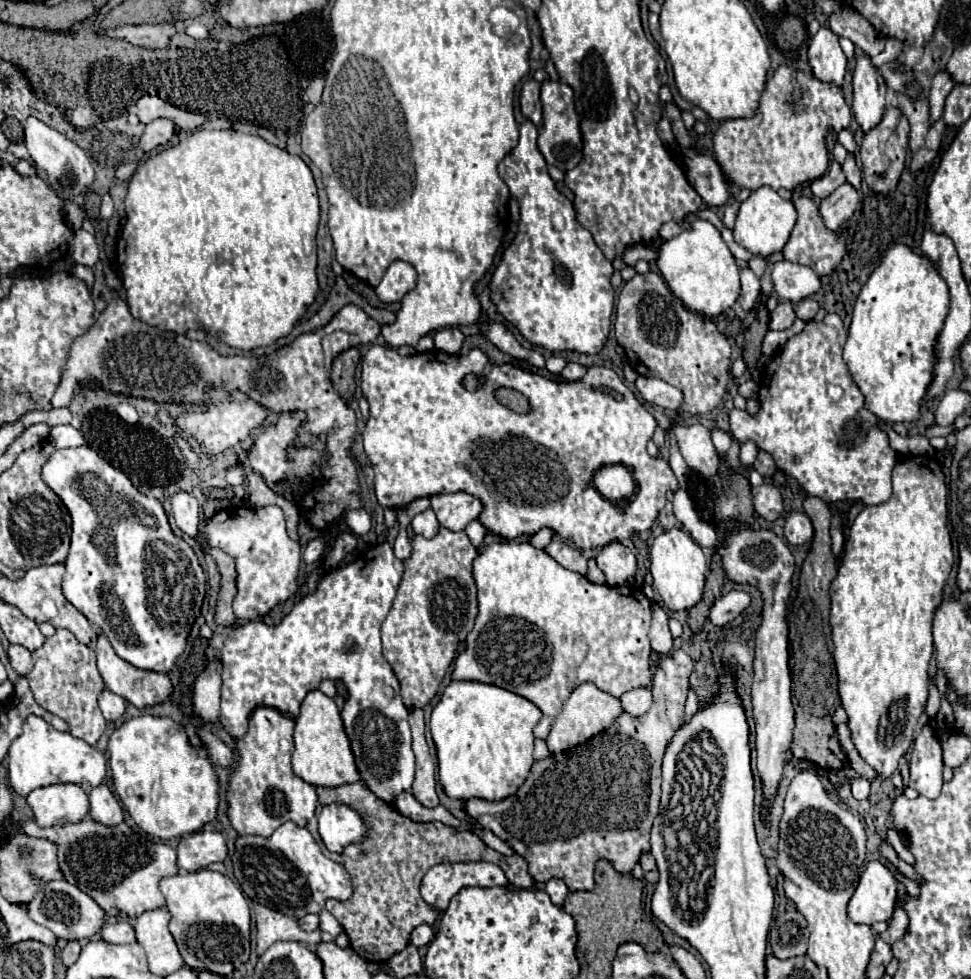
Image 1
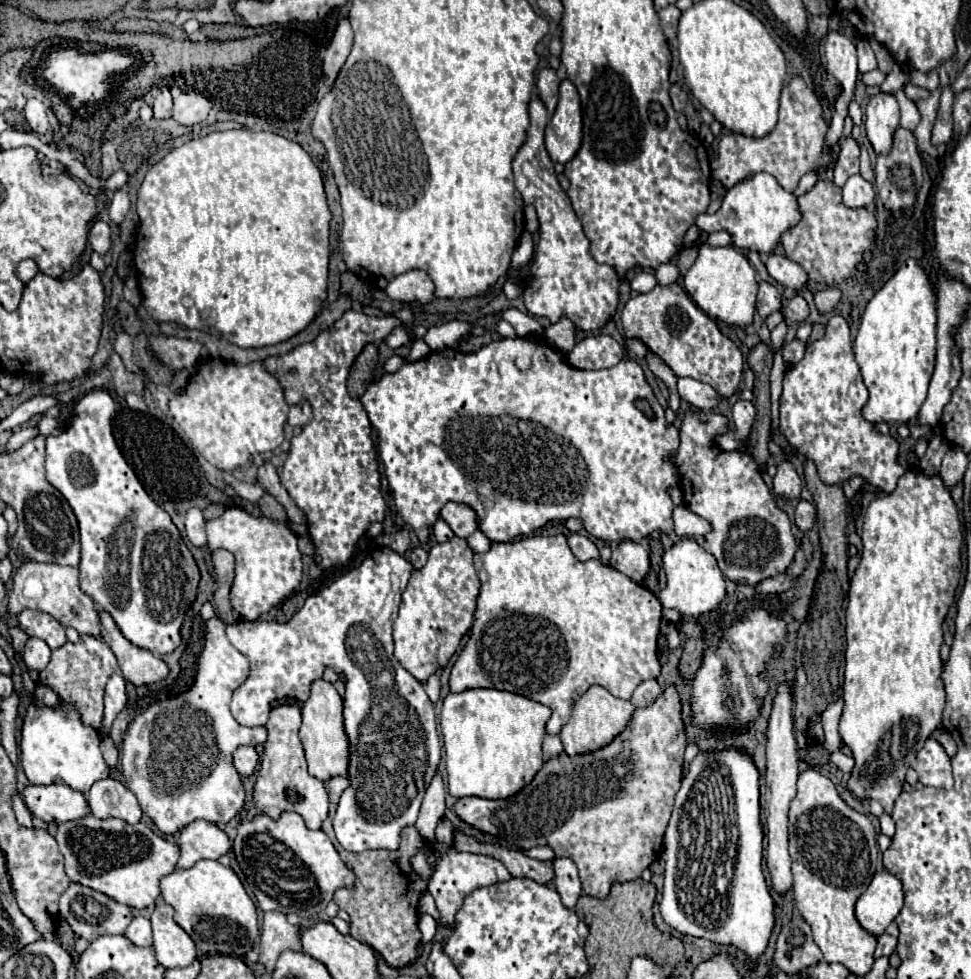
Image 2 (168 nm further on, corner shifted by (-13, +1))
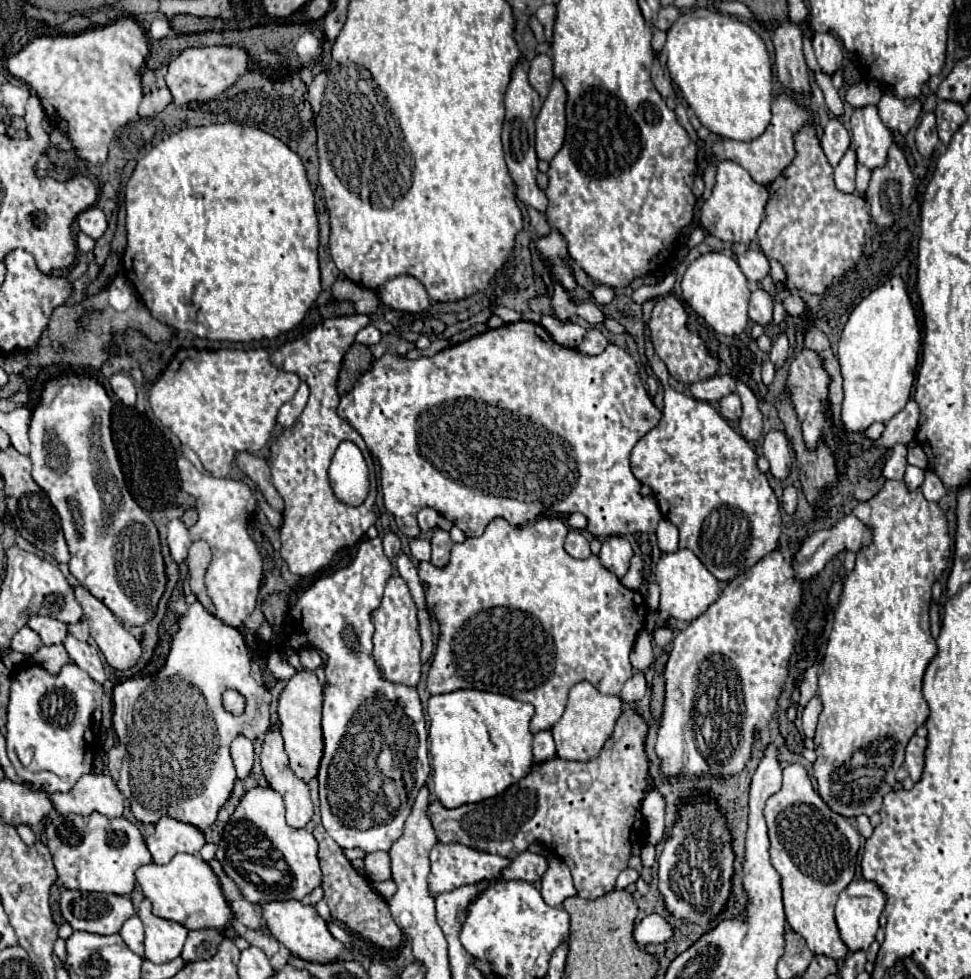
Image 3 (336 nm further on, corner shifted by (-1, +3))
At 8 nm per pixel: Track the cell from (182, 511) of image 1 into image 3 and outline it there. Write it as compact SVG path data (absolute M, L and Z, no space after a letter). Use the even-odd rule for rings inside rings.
M172 519L168 525L168 547L170 547L172 561L182 563L186 559L190 545L192 545L192 539L190 539L184 523L180 519Z

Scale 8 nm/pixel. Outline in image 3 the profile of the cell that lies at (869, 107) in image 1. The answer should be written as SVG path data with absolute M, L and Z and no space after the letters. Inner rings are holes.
M868 105L852 113L852 141L858 153L858 163L868 169L882 167L888 159L892 133L882 123L878 109Z

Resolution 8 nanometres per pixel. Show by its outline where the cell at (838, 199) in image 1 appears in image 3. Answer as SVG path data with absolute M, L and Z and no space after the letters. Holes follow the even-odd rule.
M850 147L842 161L834 167L834 181L836 181L836 187L844 193L854 193L856 185L854 185L854 177L856 177L856 153L854 149Z

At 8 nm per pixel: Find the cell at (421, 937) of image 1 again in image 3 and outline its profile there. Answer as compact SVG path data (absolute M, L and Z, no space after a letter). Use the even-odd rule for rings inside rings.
M438 843L432 853L430 853L430 861L432 861L432 871L430 871L430 891L436 895L452 891L456 887L462 887L466 883L478 883L482 879L496 879L500 877L500 871L510 865L512 859L506 859L502 855L492 855L492 853L484 853L484 851L476 851L470 849L466 845L460 843Z

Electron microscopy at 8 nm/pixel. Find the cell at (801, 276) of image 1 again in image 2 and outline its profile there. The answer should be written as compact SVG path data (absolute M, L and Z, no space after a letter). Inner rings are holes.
M770 255L766 259L766 269L784 287L790 287L794 291L808 289L808 275L806 275L804 267L800 267L798 263L790 261L788 257Z

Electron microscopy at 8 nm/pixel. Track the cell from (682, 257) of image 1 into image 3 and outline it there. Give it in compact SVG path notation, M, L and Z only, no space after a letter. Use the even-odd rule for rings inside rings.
M706 253L698 257L682 279L682 293L686 303L720 335L740 335L748 327L748 299L750 289L744 273L732 257L722 253Z

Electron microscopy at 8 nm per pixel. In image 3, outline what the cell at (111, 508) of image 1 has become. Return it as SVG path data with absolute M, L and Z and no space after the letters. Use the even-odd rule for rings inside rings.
M58 375L46 381L30 423L32 479L50 497L60 515L72 555L70 573L126 627L132 627L154 617L158 599L164 593L166 573L158 531L126 489L112 443L110 413L112 401L96 379ZM128 527L130 547L120 541ZM118 543L120 565L116 565Z

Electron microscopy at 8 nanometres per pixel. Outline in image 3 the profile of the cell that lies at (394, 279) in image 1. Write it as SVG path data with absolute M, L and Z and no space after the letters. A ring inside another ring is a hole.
M400 275L382 285L380 299L388 307L404 313L424 313L430 305L426 289L414 277L408 275Z

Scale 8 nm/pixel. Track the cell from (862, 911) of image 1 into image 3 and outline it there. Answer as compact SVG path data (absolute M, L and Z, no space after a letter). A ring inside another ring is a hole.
M864 879L852 881L844 889L844 893L838 897L836 911L834 911L836 913L836 925L840 931L840 937L842 937L842 941L850 953L866 951L870 947L870 943L874 941L874 935L878 931L878 919L880 919L880 913L884 909L884 903L886 903L886 897L878 889L878 885L864 881Z

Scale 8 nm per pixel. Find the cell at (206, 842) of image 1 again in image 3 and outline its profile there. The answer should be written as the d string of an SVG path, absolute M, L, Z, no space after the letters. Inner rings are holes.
M162 817L154 825L154 833L146 837L152 861L160 865L168 863L176 853L198 853L204 843L202 831L172 817Z

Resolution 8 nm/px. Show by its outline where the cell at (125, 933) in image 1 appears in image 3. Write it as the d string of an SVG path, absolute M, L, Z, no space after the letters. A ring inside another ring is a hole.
M134 915L130 917L124 925L122 925L122 931L120 931L124 943L140 957L144 957L144 929L142 929L142 921Z

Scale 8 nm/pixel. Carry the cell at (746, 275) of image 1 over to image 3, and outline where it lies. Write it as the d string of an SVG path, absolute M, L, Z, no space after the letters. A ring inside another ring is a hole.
M754 289L750 297L748 315L752 323L768 327L772 323L772 297L764 289Z

